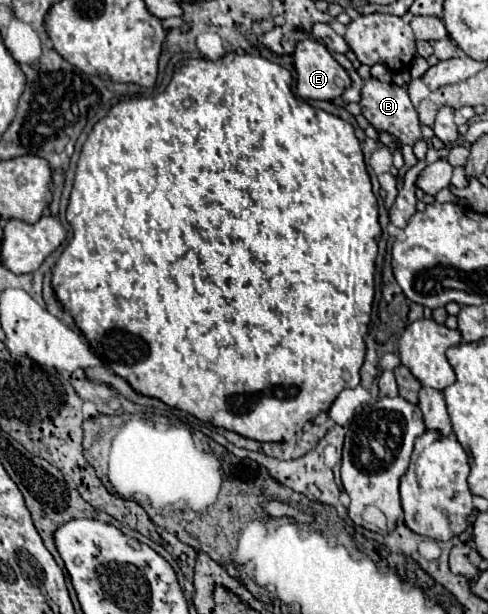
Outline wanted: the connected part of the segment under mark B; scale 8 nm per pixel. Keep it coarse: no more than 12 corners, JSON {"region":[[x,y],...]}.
{"region":[[366,80],[360,108],[372,126],[414,146],[420,120],[408,92]]}

